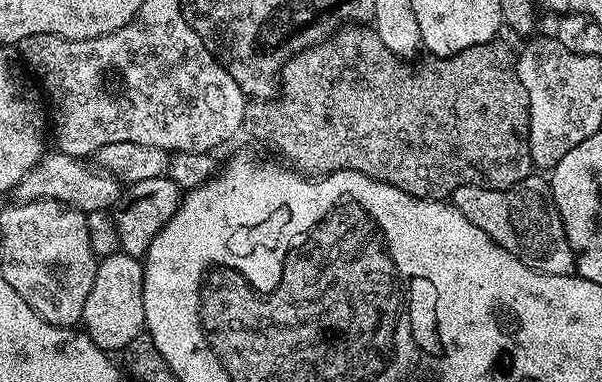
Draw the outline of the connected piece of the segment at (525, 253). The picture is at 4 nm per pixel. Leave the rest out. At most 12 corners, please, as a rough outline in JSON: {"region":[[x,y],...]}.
{"region":[[548,178],[451,202],[523,265],[572,275],[573,247]]}

